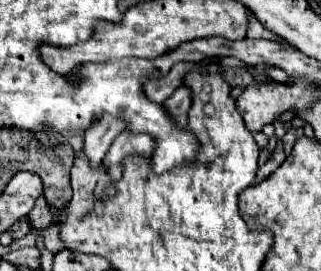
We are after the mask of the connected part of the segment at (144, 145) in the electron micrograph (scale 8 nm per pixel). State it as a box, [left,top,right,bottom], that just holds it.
[103,132,153,182]

